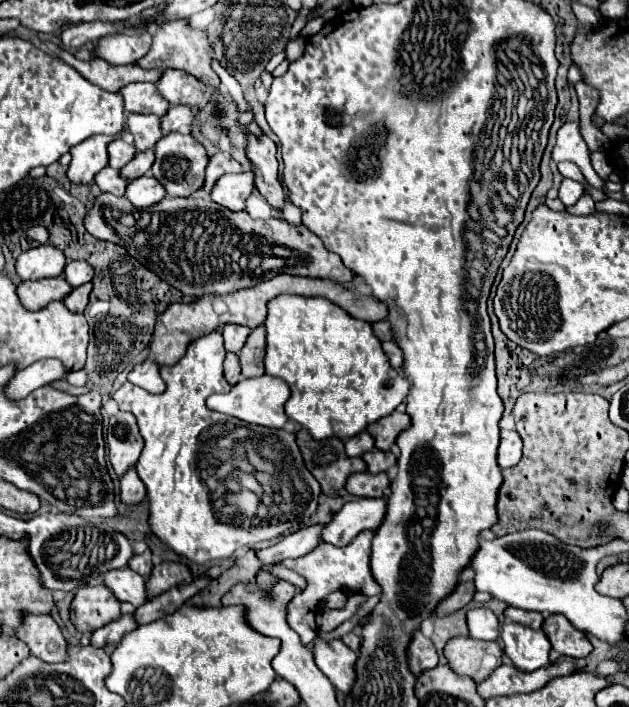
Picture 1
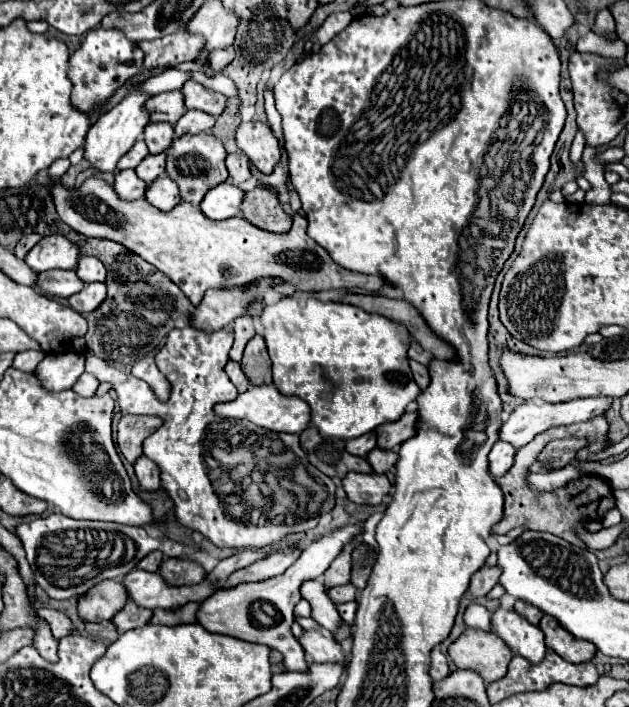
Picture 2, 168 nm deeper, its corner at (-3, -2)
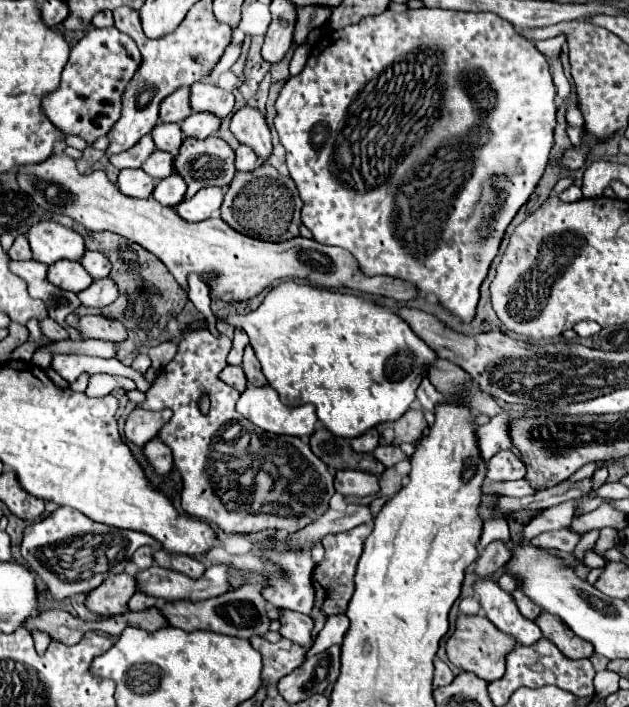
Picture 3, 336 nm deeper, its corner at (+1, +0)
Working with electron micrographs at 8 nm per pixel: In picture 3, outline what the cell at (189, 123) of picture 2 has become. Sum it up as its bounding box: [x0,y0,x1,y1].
[181,113,221,139]

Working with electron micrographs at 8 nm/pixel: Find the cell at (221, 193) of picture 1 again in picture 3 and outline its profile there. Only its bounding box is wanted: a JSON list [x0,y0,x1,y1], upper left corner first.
[175,187,223,223]

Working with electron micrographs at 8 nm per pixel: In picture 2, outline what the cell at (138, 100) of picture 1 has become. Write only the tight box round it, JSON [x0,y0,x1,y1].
[145,91,187,125]

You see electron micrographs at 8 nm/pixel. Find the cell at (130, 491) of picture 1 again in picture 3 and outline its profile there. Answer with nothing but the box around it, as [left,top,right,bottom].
[145,437,173,475]

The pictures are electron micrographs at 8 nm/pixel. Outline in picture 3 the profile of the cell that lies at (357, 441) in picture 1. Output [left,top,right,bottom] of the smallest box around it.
[351,429,379,453]

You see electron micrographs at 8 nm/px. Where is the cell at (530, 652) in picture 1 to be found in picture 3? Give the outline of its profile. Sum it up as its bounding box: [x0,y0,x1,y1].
[473,579,543,645]

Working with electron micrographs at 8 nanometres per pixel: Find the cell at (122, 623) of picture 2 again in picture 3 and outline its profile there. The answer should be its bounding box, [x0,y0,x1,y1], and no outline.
[129,591,157,611]

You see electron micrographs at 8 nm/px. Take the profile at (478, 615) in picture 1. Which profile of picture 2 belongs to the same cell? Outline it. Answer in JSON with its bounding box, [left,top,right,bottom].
[465,603,491,631]

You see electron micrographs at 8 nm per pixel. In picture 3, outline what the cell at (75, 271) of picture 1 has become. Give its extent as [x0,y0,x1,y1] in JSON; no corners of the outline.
[81,251,111,279]

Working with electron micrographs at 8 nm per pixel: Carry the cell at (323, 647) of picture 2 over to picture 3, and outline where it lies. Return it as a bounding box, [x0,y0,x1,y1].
[279,609,313,645]

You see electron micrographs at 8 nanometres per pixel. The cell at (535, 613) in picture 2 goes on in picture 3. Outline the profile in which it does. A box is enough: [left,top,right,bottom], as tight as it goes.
[511,589,541,621]

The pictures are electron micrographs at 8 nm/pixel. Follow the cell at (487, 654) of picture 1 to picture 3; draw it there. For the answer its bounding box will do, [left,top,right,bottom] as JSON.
[445,613,517,683]

